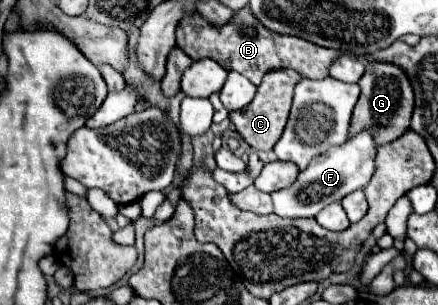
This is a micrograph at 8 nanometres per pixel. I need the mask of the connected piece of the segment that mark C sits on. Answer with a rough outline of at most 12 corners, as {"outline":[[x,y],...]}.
{"outline":[[274,69],[246,109],[230,113],[258,151],[280,139],[300,75]]}

